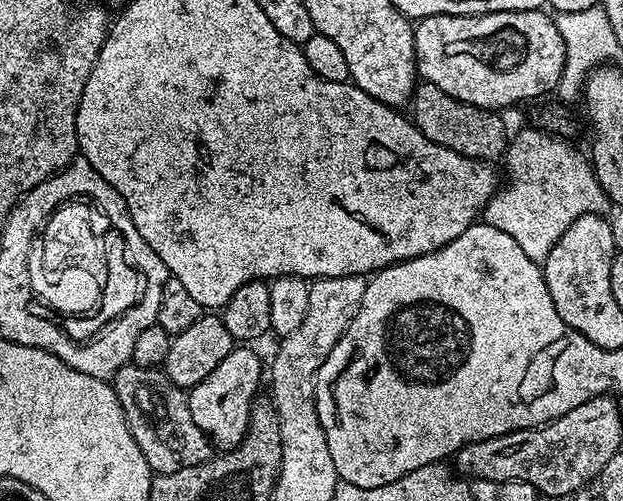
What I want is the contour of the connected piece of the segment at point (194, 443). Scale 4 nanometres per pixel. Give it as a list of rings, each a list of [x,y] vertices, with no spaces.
[[[130,363],[112,377],[111,384],[131,435],[154,474],[183,471],[183,467],[195,467],[214,456],[214,446],[195,419],[191,419],[188,392],[171,383],[161,369],[148,369]]]

